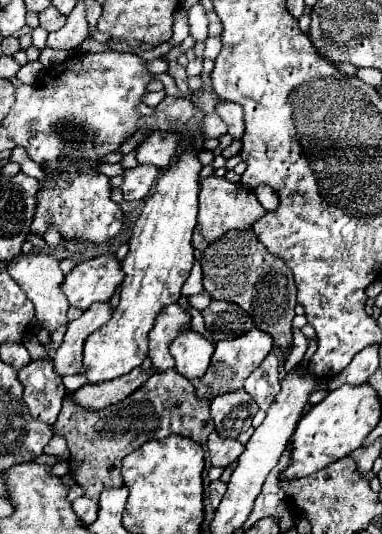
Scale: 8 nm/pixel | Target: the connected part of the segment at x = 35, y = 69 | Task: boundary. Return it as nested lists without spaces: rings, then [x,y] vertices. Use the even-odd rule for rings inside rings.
[[[40,61],[28,62],[21,66],[17,72],[16,77],[25,84],[35,84],[39,75],[43,70],[43,65]],[[37,75],[37,77],[36,77]]]

